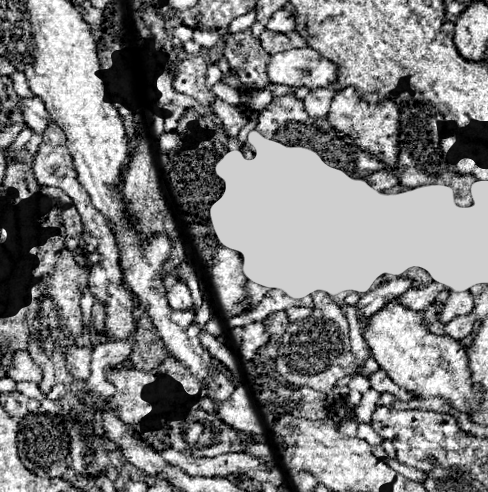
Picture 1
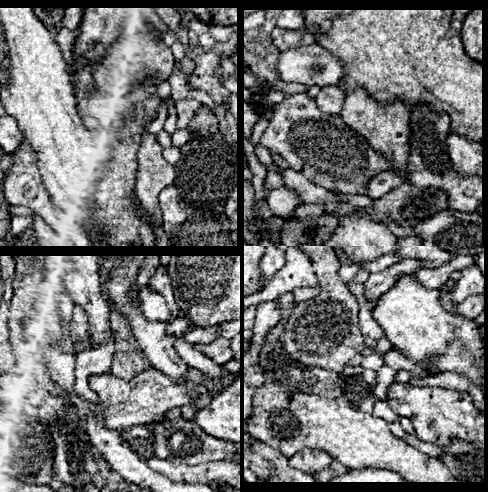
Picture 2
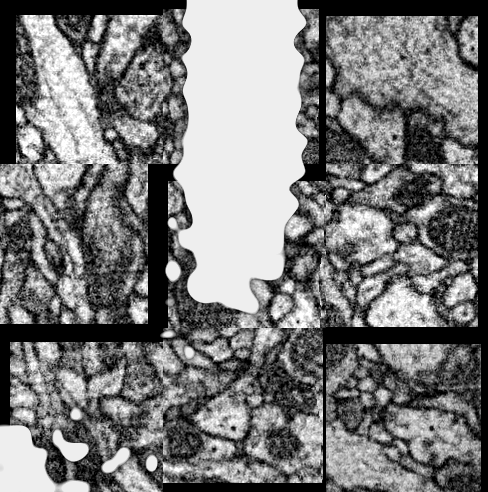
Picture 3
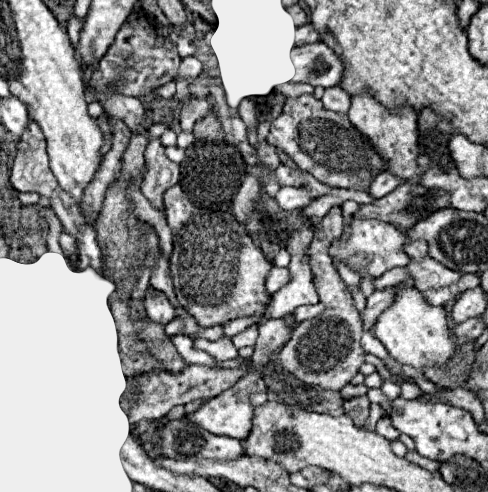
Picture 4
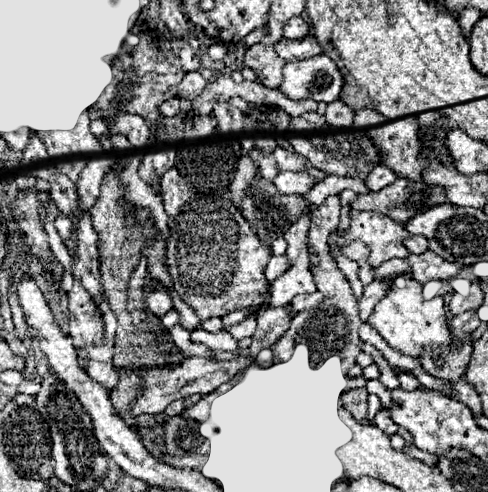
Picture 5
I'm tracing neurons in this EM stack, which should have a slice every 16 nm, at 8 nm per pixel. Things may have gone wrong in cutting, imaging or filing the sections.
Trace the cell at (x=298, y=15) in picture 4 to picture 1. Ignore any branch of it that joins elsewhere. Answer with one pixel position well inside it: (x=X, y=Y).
(x=283, y=22)

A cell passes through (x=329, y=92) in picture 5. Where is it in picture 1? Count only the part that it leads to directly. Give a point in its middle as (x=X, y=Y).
(x=301, y=67)

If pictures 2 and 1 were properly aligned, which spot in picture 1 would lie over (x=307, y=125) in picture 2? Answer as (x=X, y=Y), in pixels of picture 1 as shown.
(x=292, y=129)

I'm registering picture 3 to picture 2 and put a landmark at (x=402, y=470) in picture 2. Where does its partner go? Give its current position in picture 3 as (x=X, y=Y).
(x=398, y=491)

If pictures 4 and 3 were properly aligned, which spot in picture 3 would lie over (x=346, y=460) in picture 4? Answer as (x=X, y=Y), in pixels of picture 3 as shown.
(x=339, y=465)

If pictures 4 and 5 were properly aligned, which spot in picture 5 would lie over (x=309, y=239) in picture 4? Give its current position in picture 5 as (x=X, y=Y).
(x=306, y=226)

